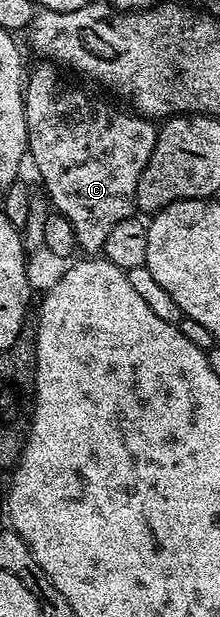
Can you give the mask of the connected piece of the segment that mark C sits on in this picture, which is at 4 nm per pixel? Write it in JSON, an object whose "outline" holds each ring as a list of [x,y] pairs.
{"outline":[[[38,63],[42,64],[36,65],[31,72],[29,69],[24,80],[28,156],[34,159],[46,183],[51,200],[49,203],[54,203],[57,212],[72,222],[79,249],[86,254],[98,254],[102,252],[108,238],[108,230],[112,230],[116,222],[135,215],[140,174],[144,174],[144,166],[148,166],[148,158],[152,158],[158,128],[153,119],[139,116],[130,110],[125,112],[122,108],[113,108],[108,101],[97,100],[78,88],[65,88],[58,84],[59,69],[53,63]]]}

